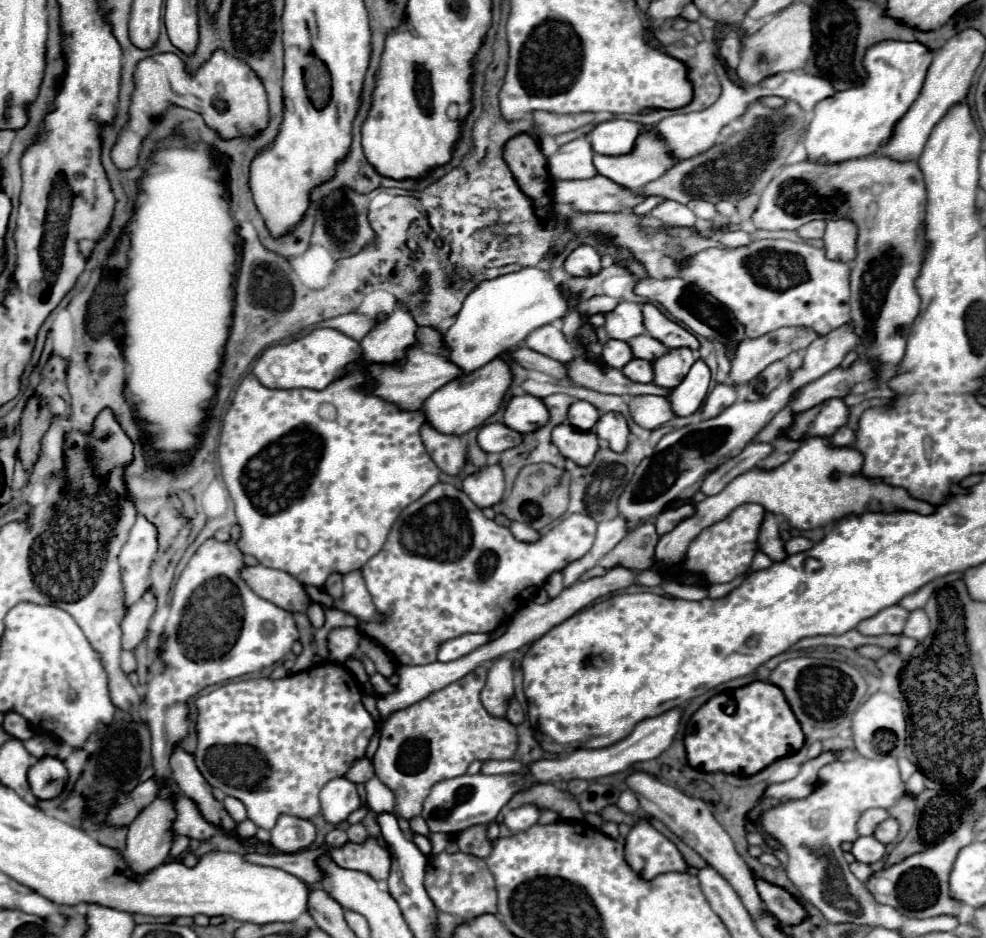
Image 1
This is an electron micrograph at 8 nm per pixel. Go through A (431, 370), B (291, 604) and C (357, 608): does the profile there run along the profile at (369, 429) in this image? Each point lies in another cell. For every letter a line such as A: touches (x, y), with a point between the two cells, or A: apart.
A: touches (376, 381)
B: touches (287, 573)
C: touches (351, 572)

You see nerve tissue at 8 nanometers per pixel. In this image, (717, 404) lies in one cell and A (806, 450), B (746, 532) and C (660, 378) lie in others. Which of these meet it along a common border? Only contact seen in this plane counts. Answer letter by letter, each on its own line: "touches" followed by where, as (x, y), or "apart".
A: apart
B: apart
C: apart

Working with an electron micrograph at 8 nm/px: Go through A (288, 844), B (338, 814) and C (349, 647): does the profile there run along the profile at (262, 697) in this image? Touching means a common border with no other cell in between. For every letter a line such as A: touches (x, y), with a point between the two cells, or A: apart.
A: touches (292, 816)
B: touches (321, 790)
C: touches (334, 661)

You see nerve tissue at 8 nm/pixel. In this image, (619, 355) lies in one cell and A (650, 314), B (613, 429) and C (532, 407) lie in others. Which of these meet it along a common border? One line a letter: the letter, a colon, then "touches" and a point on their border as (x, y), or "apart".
A: apart
B: apart
C: apart

